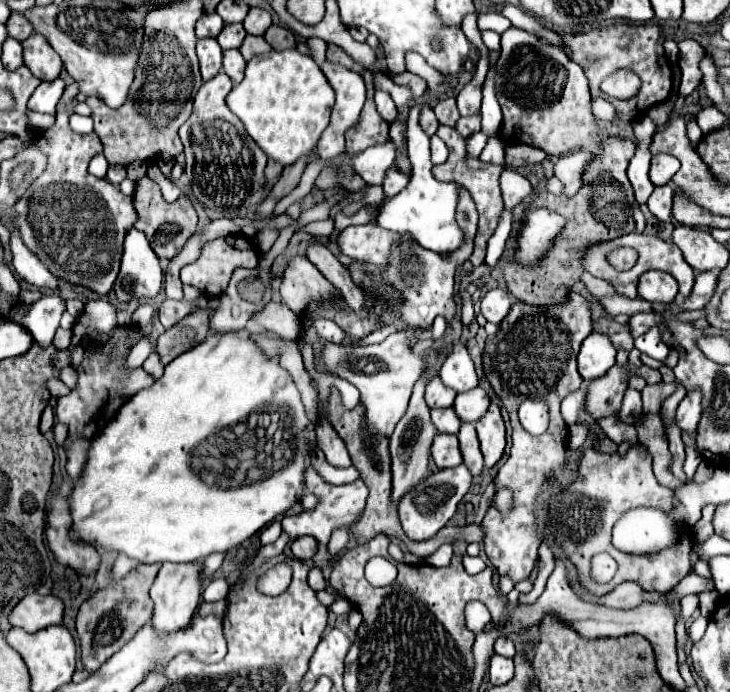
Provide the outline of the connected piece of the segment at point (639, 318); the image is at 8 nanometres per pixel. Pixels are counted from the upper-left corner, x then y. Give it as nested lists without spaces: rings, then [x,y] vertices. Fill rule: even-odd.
[[[638,313],[630,317],[630,331],[634,337],[638,337],[640,333],[659,323],[665,323],[665,319],[658,313]]]

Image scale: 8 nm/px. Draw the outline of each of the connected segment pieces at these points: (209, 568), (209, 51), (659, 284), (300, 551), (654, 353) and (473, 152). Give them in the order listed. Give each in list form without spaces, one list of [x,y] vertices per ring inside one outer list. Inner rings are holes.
[[[212,553],[210,557],[206,557],[206,561],[204,561],[204,581],[208,581],[210,575],[222,565],[224,557],[226,557],[226,553]]]
[[[198,39],[196,53],[198,53],[198,59],[200,59],[202,79],[204,81],[212,79],[222,69],[222,55],[224,55],[222,47],[218,45],[216,39]]]
[[[646,271],[638,281],[638,295],[646,301],[674,301],[678,293],[678,283],[670,273]]]
[[[298,537],[298,541],[292,541],[290,543],[290,549],[292,549],[292,555],[300,561],[308,561],[314,557],[316,553],[316,539],[314,537]]]
[[[644,333],[636,339],[636,349],[640,349],[642,353],[658,359],[658,361],[666,361],[668,357],[668,345],[662,341],[662,333]]]
[[[482,131],[474,133],[474,135],[466,141],[466,155],[468,155],[468,157],[478,157],[480,151],[484,149],[484,145],[486,145],[486,139],[488,139],[488,137],[486,137]]]

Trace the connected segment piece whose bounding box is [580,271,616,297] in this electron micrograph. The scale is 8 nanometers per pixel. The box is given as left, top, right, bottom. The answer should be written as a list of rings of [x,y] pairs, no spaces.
[[[582,273],[582,277],[580,277],[580,281],[584,283],[584,287],[594,295],[594,297],[604,297],[604,295],[616,295],[616,291],[610,287],[610,283],[608,281],[604,281],[604,279],[596,279],[596,277],[592,277],[590,273]]]

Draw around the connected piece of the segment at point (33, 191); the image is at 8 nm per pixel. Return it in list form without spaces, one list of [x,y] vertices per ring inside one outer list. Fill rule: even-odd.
[[[68,85],[56,109],[56,123],[38,137],[38,149],[42,149],[48,159],[46,169],[40,179],[32,181],[16,205],[12,205],[10,215],[16,219],[16,227],[22,241],[26,241],[26,247],[42,259],[54,277],[72,285],[82,285],[104,297],[116,281],[122,259],[122,241],[128,229],[138,221],[138,213],[132,199],[116,185],[88,173],[88,163],[102,149],[102,143],[94,133],[78,135],[70,129],[68,113],[64,109],[76,95],[78,85]],[[76,191],[86,195],[82,205],[74,199]]]

